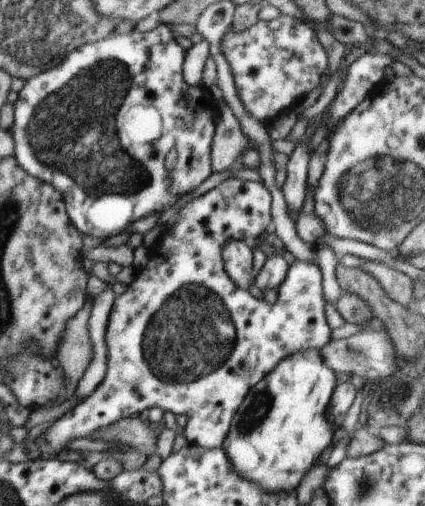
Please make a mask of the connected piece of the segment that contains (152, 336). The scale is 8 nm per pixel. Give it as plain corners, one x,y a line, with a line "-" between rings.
239,177
229,178
217,185
215,189
211,189
205,195
191,199
187,205
183,205
177,211
177,217
173,219
175,225
171,225
165,233
163,240
153,243
148,248
149,261
145,267
141,267
137,271
137,275
131,284
128,285
127,291
121,293
113,303
109,323
107,323
106,345
107,345
107,373
103,377
103,381
99,386
83,401
79,403
73,411
69,411
63,419
58,419
50,426
42,435
33,440
33,444
44,454
58,454
61,449
67,449
67,444
76,438
90,437
93,431
107,427
115,421
132,417
136,415
144,416
147,411
152,408
160,408
161,410
170,411
173,414
185,415
187,417
187,425
183,429
183,433
189,444
196,444
205,448
221,448
223,441
227,439
227,433
230,432
230,427
234,417
238,413
242,402
246,399
249,391
262,381
279,365
279,361
283,361
289,355
307,351
307,349
323,348
331,340
331,329
327,323
325,316
325,300
323,293
323,277
318,263
311,261
295,261
290,267
287,267
287,276
283,279
283,283
279,285
277,301
273,305
269,305
267,301
262,301
253,297
248,290
237,287
233,281
228,278
228,275
223,269
223,259
221,259
221,251
225,247
227,241
231,239
241,239
253,243
258,237
268,231
272,224
272,196
266,189
263,182
255,183
253,181
243,181

